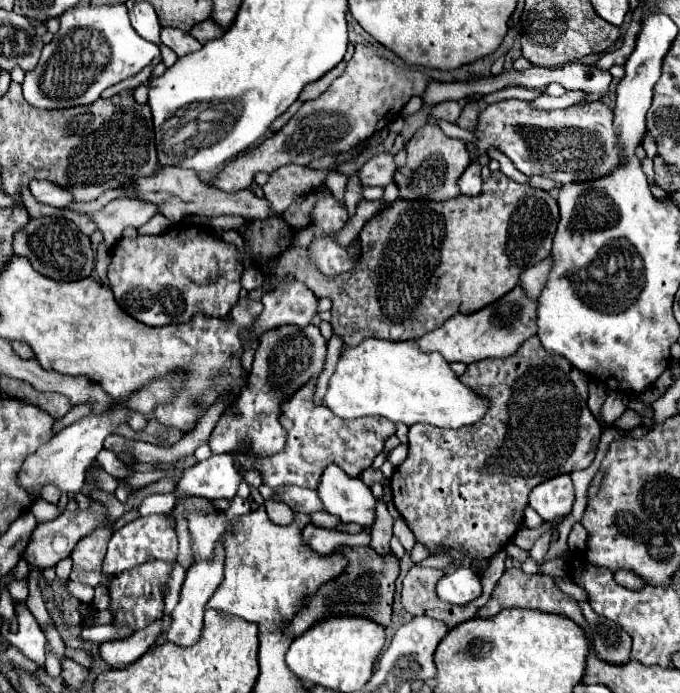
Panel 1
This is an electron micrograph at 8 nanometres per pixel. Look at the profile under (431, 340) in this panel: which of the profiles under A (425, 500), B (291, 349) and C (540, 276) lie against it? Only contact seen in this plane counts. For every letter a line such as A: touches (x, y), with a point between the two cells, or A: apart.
A: touches (504, 357)
B: apart
C: touches (525, 292)

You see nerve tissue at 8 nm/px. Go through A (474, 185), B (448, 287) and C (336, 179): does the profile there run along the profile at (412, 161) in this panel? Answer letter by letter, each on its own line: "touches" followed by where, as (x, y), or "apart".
A: touches (461, 175)
B: touches (430, 200)
C: apart

